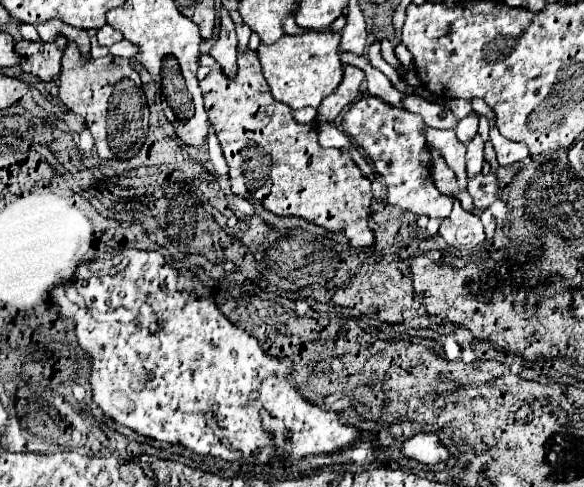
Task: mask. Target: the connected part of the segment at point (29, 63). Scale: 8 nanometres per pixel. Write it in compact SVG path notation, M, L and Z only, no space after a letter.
M58 36L52 42L42 42L42 40L20 40L16 42L16 52L20 54L22 62L20 68L24 72L30 72L42 80L54 80L60 72L60 56L66 48L64 36Z

